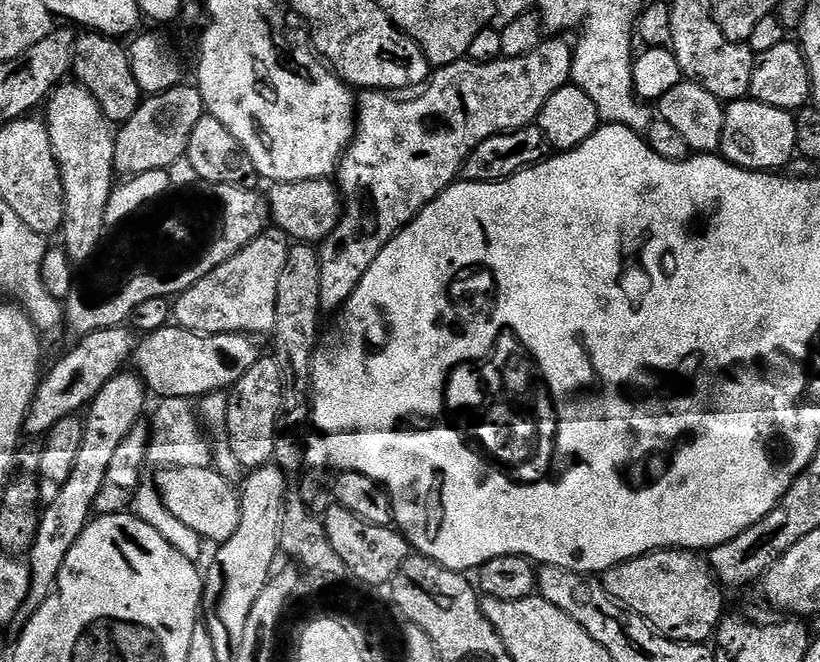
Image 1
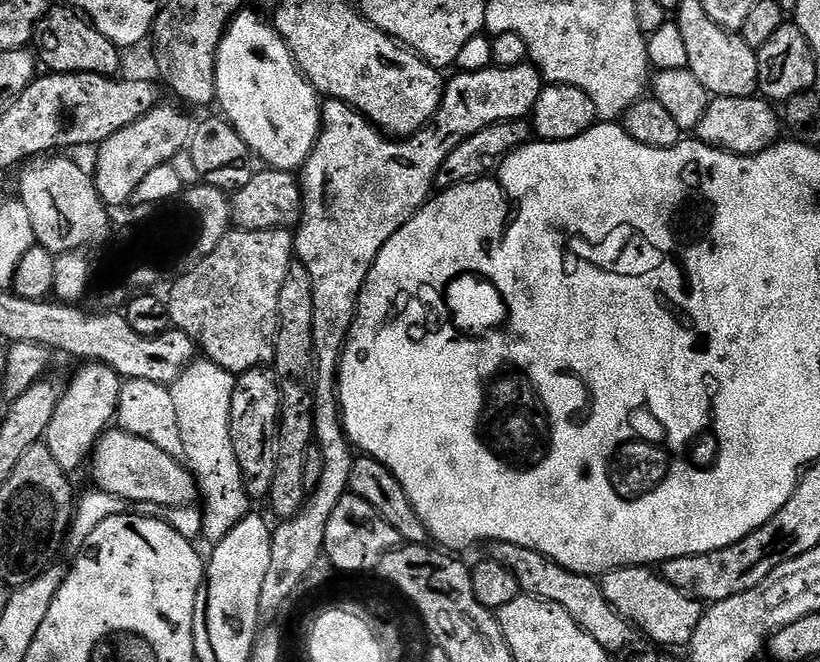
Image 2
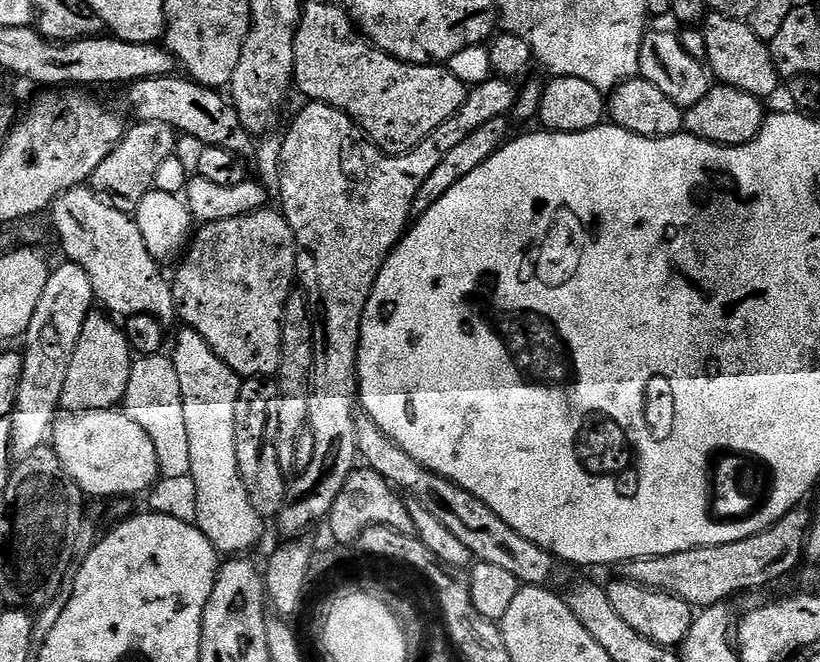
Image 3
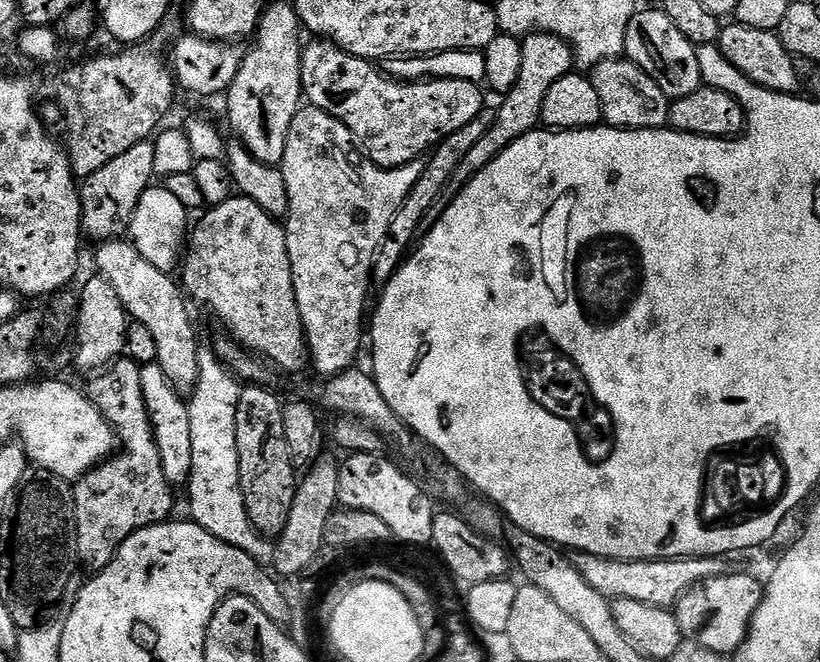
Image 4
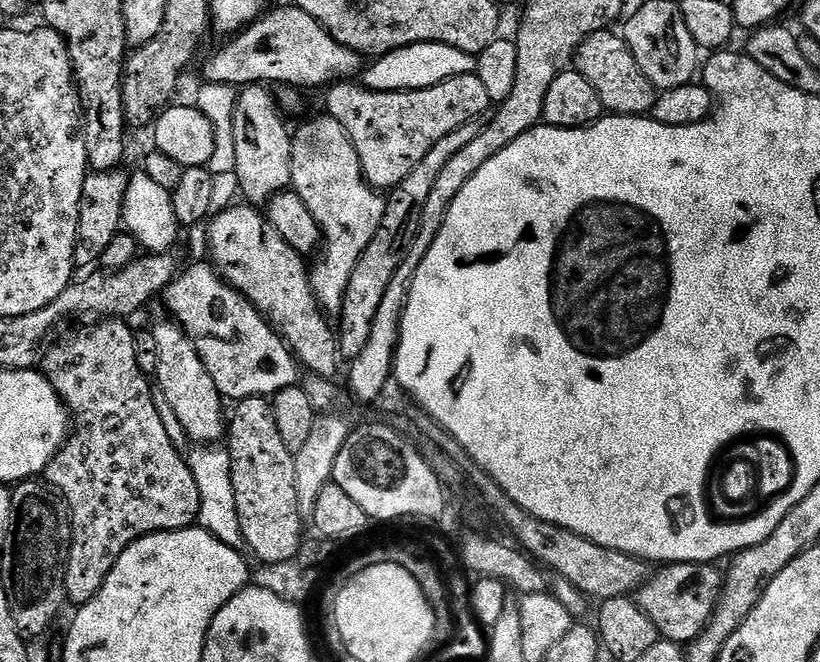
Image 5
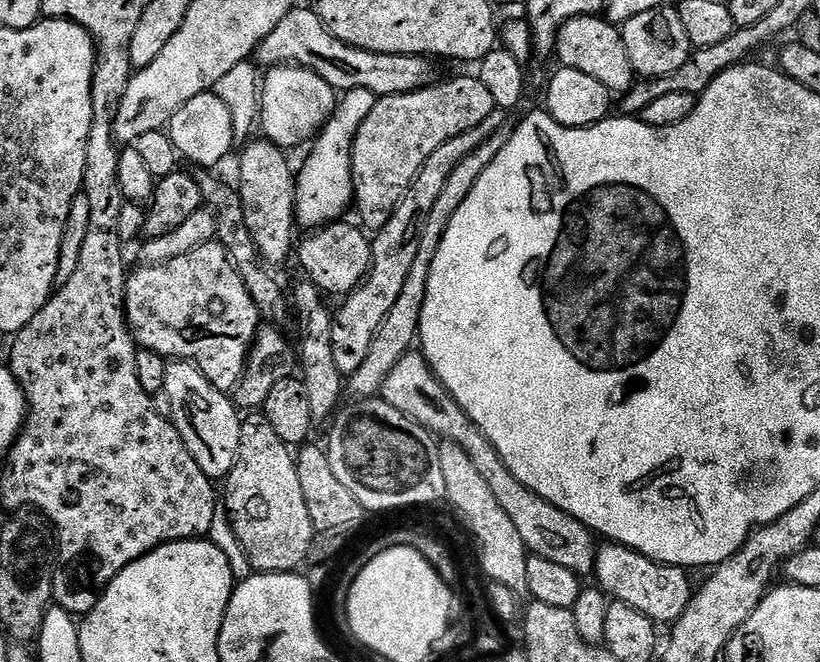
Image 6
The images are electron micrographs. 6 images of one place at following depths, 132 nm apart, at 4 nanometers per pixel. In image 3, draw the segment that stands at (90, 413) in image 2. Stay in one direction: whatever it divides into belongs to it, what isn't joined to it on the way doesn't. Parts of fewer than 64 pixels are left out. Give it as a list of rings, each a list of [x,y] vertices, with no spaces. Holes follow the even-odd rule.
[[[94,310],[82,326],[78,346],[74,346],[74,358],[70,358],[70,370],[66,370],[66,386],[60,399],[60,407],[65,413],[116,408],[127,394],[134,353],[128,344],[127,331],[111,319],[115,320],[103,311]]]

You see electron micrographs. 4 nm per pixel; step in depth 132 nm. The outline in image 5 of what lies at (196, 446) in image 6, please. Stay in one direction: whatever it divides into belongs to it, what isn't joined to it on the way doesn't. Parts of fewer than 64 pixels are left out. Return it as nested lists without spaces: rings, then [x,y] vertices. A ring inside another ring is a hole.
[[[175,322],[167,323],[155,325],[151,329],[158,342],[158,370],[154,377],[155,383],[182,422],[189,441],[196,446],[215,445],[226,436],[225,401],[218,386],[214,386],[214,378],[210,378],[198,350],[192,345],[183,328]]]

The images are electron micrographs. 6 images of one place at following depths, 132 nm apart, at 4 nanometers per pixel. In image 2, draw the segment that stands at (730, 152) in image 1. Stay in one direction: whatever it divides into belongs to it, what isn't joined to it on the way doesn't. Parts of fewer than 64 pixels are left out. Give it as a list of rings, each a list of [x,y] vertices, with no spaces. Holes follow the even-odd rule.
[[[759,95],[746,98],[718,96],[709,99],[706,114],[694,132],[703,144],[708,144],[711,148],[721,148],[736,156],[756,156],[781,139],[782,116],[777,109],[775,112],[772,108],[775,107]]]

